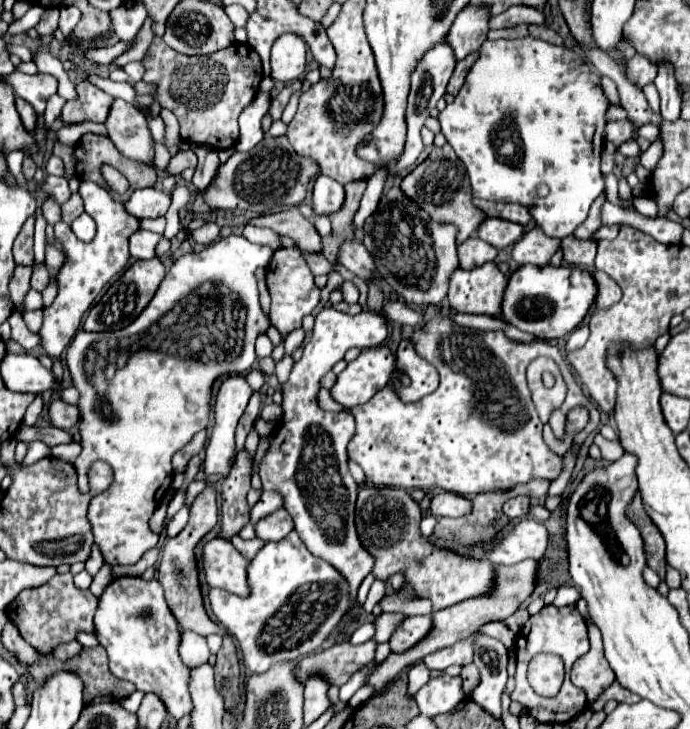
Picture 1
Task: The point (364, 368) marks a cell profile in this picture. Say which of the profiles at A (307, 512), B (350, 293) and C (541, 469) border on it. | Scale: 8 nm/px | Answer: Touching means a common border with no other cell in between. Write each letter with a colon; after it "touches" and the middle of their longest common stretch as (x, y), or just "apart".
A: touches (373, 347)
B: apart
C: touches (372, 397)

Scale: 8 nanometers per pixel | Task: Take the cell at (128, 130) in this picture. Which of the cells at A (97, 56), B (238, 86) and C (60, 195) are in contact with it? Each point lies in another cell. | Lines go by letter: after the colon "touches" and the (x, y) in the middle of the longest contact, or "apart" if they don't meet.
A: apart
B: apart
C: apart

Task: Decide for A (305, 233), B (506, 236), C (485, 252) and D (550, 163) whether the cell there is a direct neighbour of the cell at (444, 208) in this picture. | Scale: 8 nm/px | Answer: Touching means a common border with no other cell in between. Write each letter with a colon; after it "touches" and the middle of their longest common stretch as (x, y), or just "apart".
A: apart
B: touches (479, 225)
C: touches (466, 239)
D: touches (464, 167)

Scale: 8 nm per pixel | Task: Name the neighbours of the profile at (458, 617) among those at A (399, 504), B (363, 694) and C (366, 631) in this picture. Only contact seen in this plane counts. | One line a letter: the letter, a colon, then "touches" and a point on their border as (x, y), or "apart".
A: touches (470, 597)
B: touches (371, 687)
C: apart

